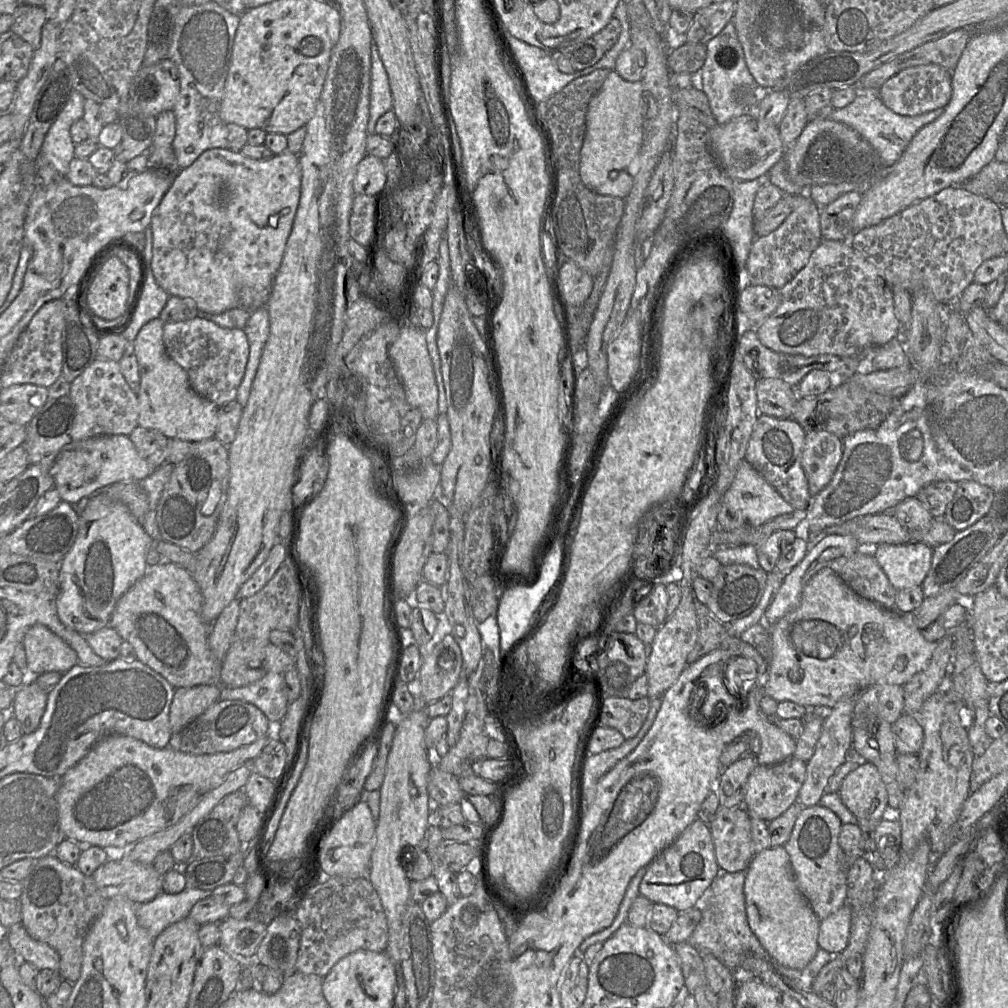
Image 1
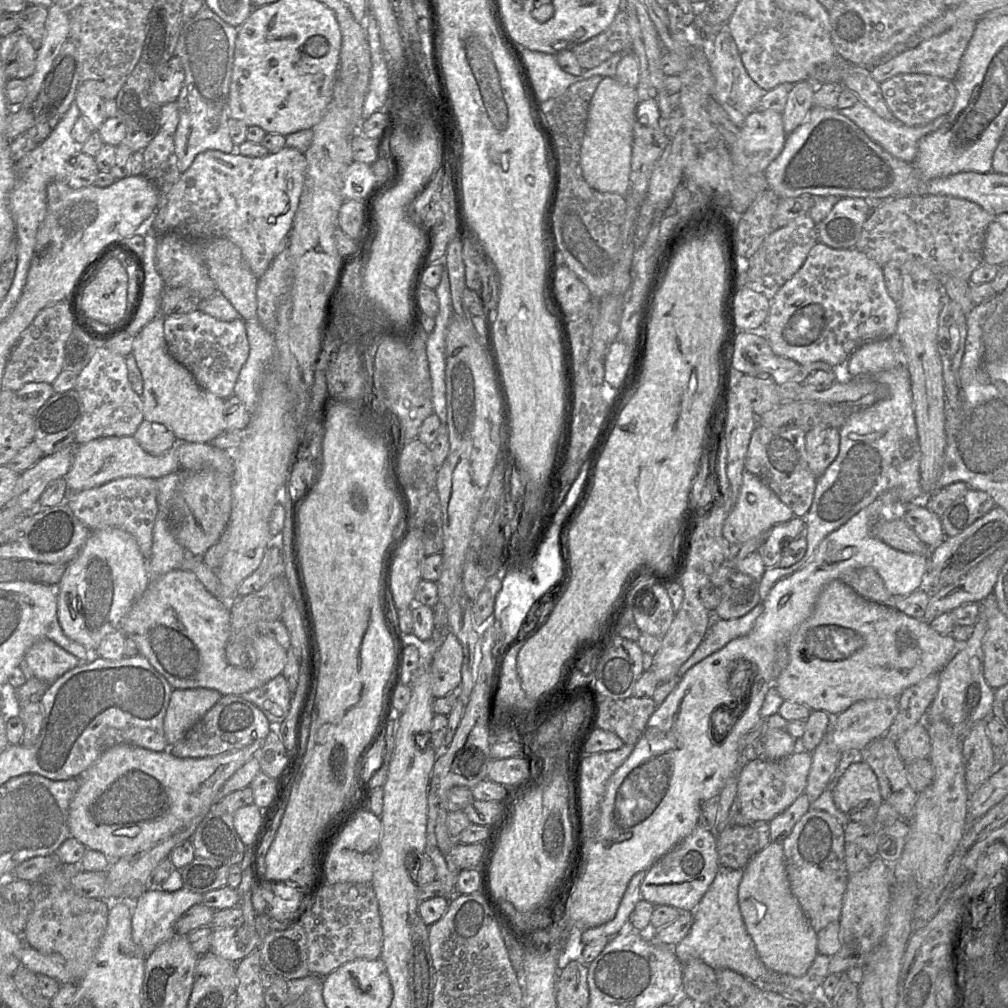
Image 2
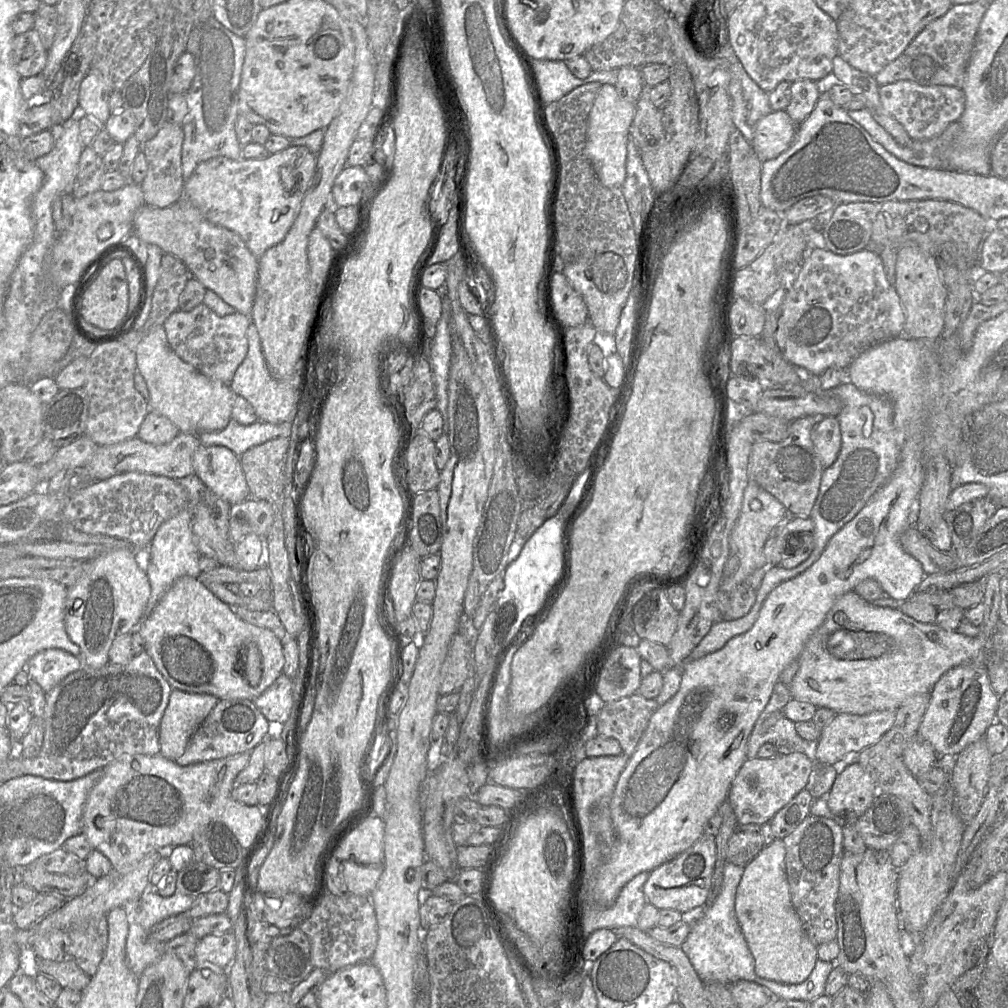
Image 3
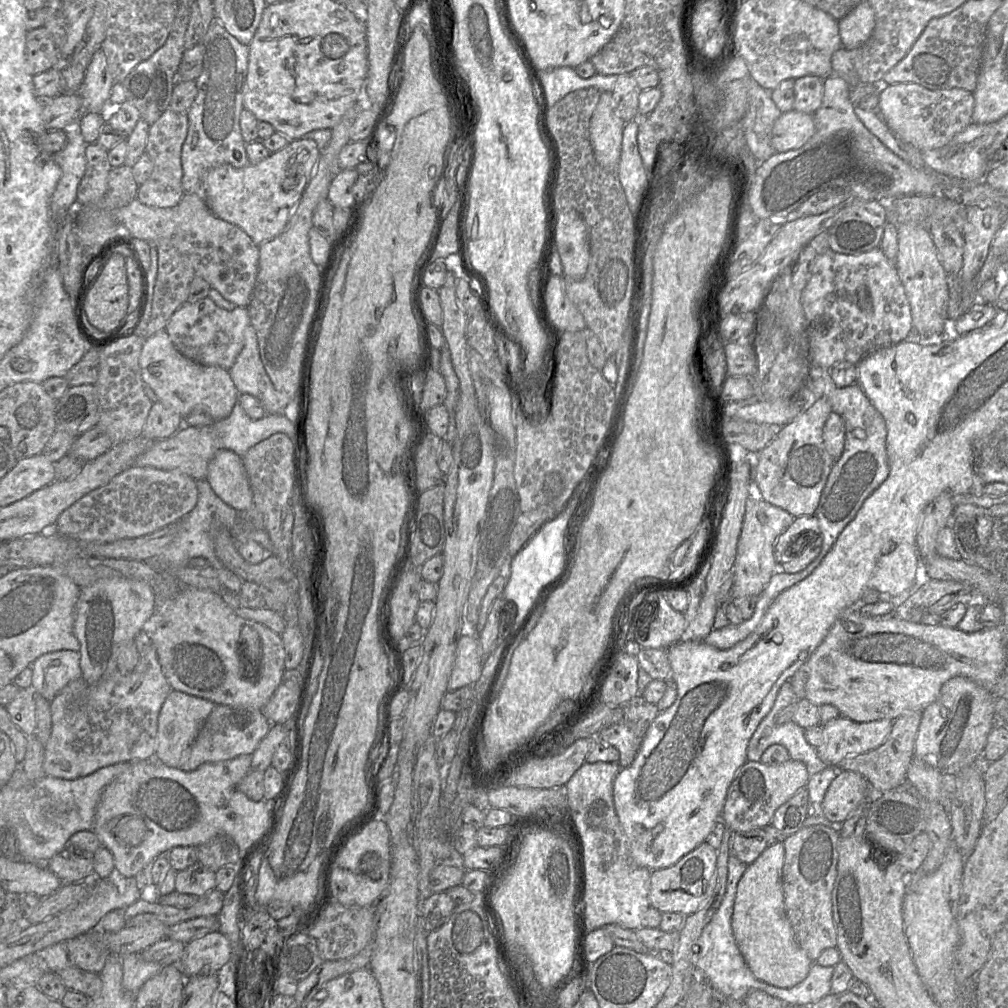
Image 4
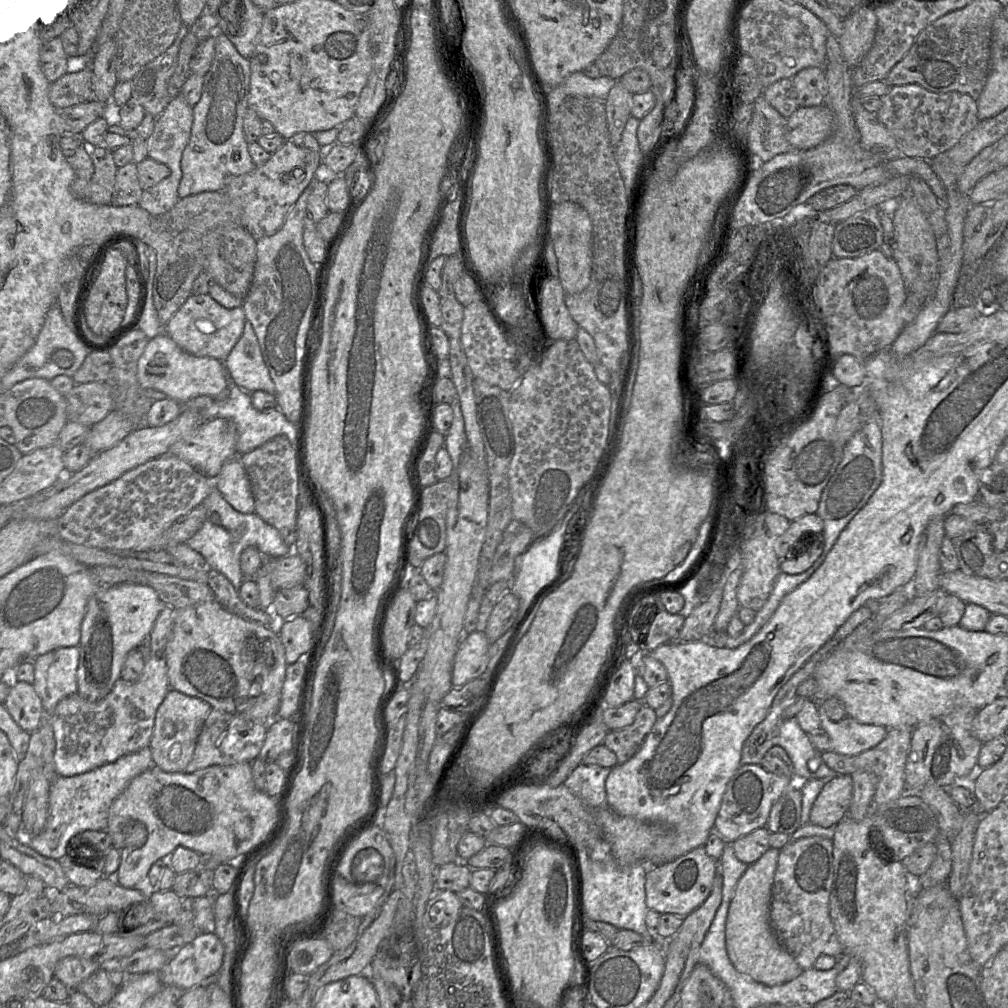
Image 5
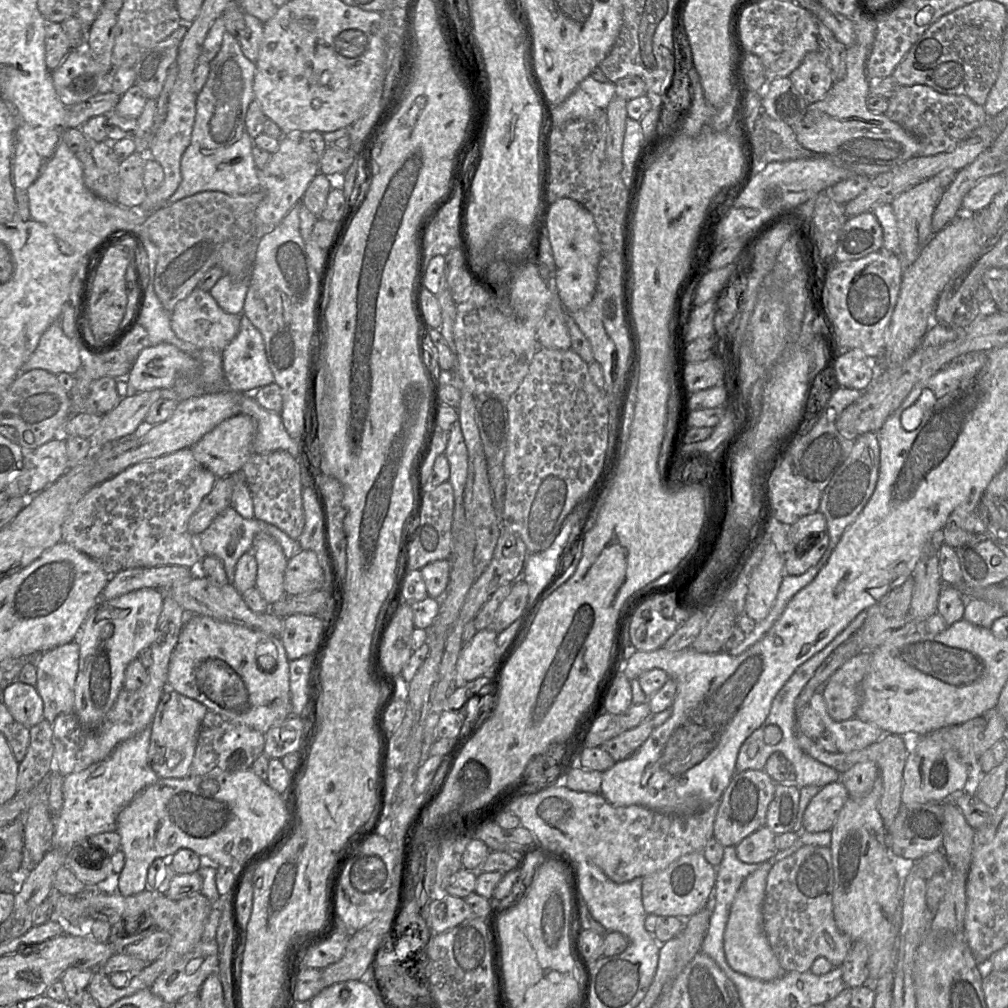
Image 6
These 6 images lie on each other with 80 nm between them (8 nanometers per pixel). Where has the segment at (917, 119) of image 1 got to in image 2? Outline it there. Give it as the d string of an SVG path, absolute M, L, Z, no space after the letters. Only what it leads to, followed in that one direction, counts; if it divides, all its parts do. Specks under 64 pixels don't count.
M860 100L849 108L838 110L893 157L911 164L916 158L919 140L947 119L946 115L941 115L925 125L907 126L896 119L881 118Z

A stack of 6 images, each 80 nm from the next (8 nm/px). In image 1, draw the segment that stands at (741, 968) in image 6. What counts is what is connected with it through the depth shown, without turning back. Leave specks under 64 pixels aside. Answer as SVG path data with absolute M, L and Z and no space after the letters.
M769 847L755 854L745 873L745 907L752 932L778 964L796 970L804 969L819 949L820 920L797 887L785 848Z

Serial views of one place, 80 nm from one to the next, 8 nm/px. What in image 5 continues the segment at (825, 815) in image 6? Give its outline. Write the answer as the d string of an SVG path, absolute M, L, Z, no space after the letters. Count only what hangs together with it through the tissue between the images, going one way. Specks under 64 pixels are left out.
M836 775L823 786L813 803L809 823L823 828L836 826L847 816L852 794L851 775Z

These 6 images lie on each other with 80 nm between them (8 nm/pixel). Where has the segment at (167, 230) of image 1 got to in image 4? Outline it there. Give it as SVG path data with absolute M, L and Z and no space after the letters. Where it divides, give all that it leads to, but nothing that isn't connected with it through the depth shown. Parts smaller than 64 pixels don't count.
M312 139L292 140L259 163L243 168L230 164L216 166L203 176L200 194L210 211L218 218L240 227L260 246L278 236L299 202L321 155Z

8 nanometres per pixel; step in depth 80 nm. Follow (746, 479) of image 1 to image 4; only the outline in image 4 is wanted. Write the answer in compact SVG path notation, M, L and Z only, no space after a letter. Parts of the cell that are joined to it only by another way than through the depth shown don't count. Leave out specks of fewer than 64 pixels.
M752 460L752 492L746 500L746 508L742 530L738 540L736 560L734 563L734 584L731 587L731 599L738 599L745 596L760 596L772 575L778 570L778 564L774 557L774 543L794 521L794 518L787 511L774 506L762 498L759 490L753 483L753 460Z

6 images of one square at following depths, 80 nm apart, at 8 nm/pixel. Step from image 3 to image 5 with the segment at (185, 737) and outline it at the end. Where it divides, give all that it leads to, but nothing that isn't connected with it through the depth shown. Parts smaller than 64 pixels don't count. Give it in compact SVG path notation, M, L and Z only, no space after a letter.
M170 689L159 705L149 748L154 765L168 773L185 772L191 761L203 723L212 707L205 701Z

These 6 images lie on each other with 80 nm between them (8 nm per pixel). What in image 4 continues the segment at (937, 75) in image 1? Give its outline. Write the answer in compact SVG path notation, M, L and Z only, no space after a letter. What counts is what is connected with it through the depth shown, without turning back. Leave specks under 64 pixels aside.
M902 82L883 85L878 92L878 113L889 129L921 152L948 143L972 120L973 94L960 88L929 90L919 84Z

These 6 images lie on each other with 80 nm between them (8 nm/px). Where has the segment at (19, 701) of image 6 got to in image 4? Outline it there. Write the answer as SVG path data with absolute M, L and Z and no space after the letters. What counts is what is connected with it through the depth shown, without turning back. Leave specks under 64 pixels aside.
M22 688L15 698L5 708L11 721L26 735L31 736L36 731L36 705L34 690Z

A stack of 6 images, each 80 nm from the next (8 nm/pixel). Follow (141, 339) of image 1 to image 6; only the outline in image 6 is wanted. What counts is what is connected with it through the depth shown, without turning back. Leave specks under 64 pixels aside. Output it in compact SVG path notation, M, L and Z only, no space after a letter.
M159 343L145 347L132 363L126 383L130 393L152 389L172 388L176 379L184 374L196 373L199 369L197 359L169 343Z

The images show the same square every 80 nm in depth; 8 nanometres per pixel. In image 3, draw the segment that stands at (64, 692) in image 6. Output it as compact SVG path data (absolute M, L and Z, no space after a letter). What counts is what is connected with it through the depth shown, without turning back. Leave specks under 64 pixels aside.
M49 648L32 656L26 664L26 670L47 693L69 674L84 666L81 656L74 656L62 649Z

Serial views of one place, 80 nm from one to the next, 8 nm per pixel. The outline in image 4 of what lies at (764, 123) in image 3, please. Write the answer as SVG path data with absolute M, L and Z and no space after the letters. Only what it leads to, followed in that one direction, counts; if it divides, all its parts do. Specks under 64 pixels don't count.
M792 110L782 113L771 132L771 142L776 153L802 147L814 134L813 114Z

